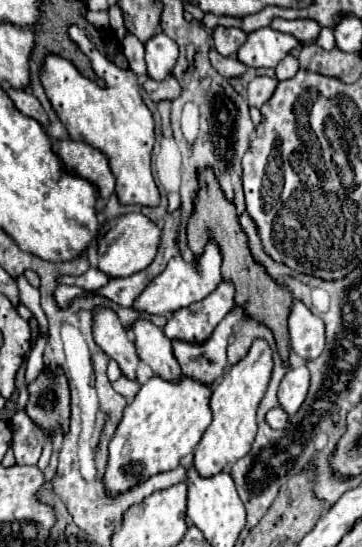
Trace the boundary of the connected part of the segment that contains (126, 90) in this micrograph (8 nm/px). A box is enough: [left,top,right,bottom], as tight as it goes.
[41,26,159,206]

